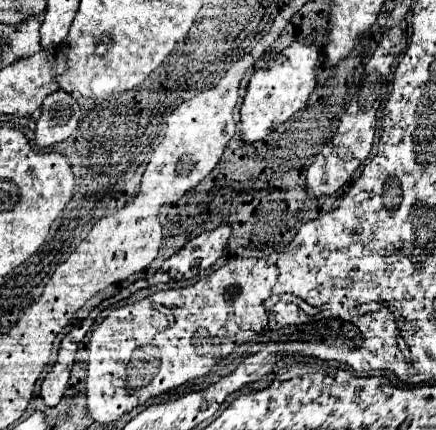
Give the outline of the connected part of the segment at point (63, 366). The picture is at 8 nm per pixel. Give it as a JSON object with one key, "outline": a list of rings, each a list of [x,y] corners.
{"outline":[[[75,358],[69,364],[63,362],[63,360],[57,360],[57,366],[53,366],[51,372],[45,376],[45,380],[41,384],[41,396],[43,396],[43,400],[45,400],[47,406],[55,406],[61,400],[61,396],[63,396],[63,392],[67,388],[69,370],[72,368],[74,362]]]}

